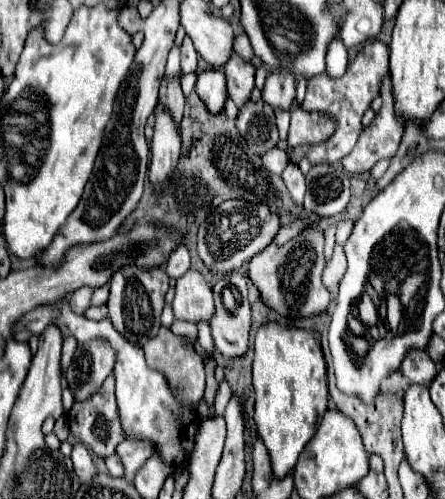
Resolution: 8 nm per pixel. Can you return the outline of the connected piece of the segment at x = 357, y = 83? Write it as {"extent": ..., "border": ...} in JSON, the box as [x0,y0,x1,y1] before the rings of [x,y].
{"extent":[286,39,390,167],"border":[[[378,39],[368,41],[358,51],[358,55],[350,61],[344,77],[332,79],[332,77],[326,77],[324,73],[318,75],[318,77],[312,77],[310,83],[308,83],[306,99],[302,101],[302,109],[322,113],[322,115],[330,115],[336,121],[336,129],[322,143],[300,145],[300,147],[294,147],[294,151],[286,151],[288,163],[300,167],[300,163],[306,159],[310,163],[310,167],[314,167],[318,163],[338,163],[338,161],[342,161],[344,155],[354,149],[358,135],[362,133],[362,125],[360,125],[362,115],[368,111],[372,101],[376,97],[380,97],[380,85],[386,77],[390,77],[390,47],[382,41],[378,41]]]}

